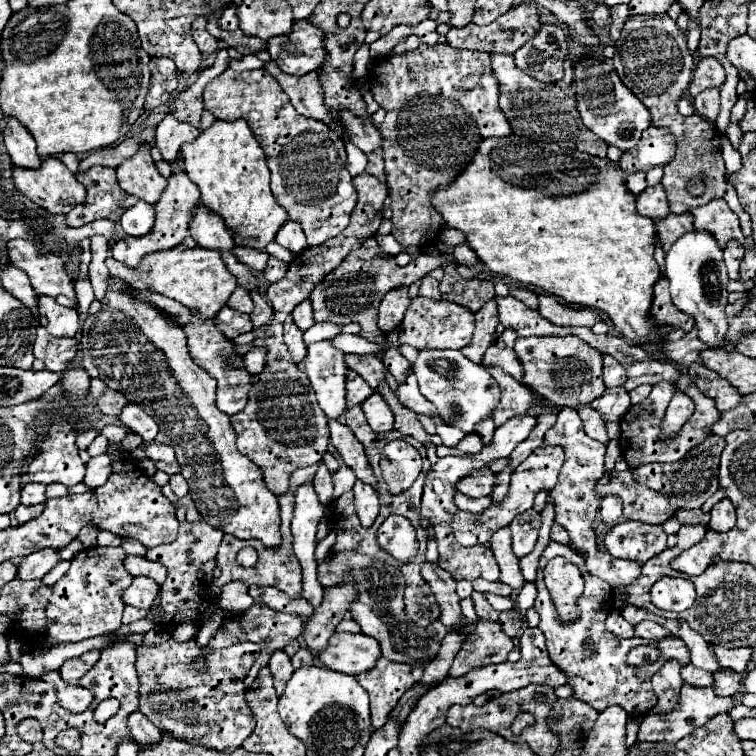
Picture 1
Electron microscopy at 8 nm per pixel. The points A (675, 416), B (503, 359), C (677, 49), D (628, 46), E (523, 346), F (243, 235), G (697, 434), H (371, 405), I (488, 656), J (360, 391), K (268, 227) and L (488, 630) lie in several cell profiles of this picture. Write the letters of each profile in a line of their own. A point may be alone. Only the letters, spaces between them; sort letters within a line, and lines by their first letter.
A
B
C D
E
F K
G
H
I L
J

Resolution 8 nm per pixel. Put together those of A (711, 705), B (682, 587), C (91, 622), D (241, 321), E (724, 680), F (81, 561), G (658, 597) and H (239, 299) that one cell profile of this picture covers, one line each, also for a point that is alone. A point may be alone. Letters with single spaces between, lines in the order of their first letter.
A
B G
C F
D
E
H

